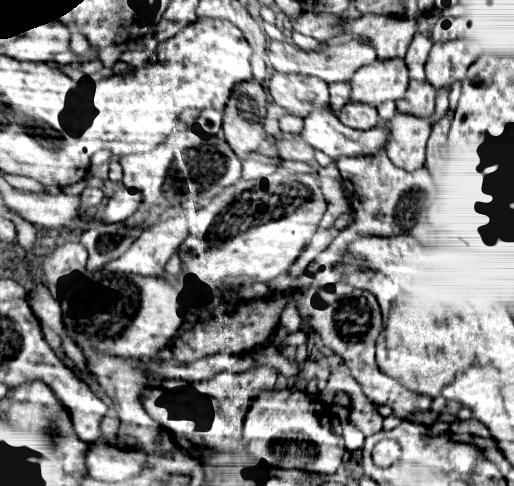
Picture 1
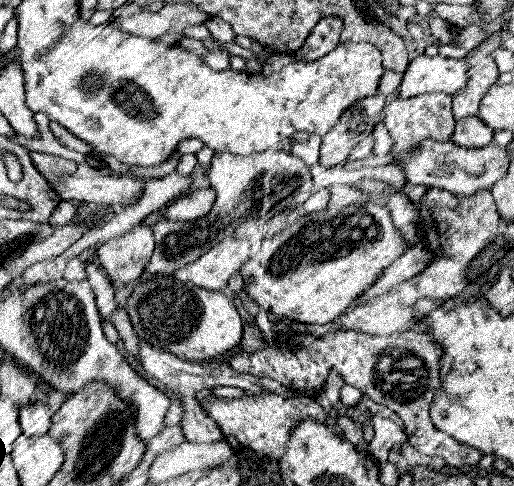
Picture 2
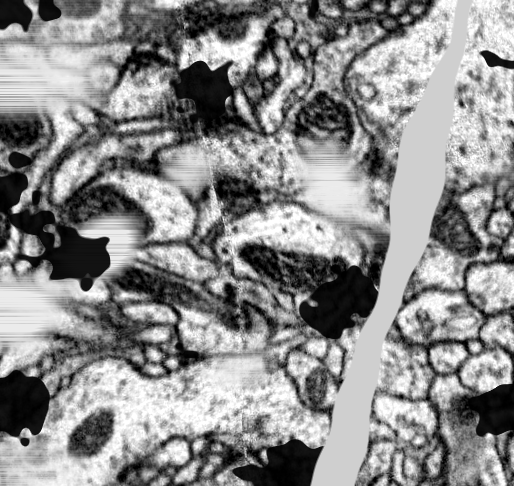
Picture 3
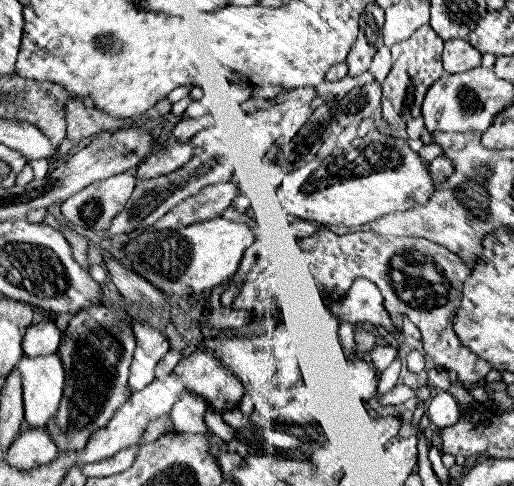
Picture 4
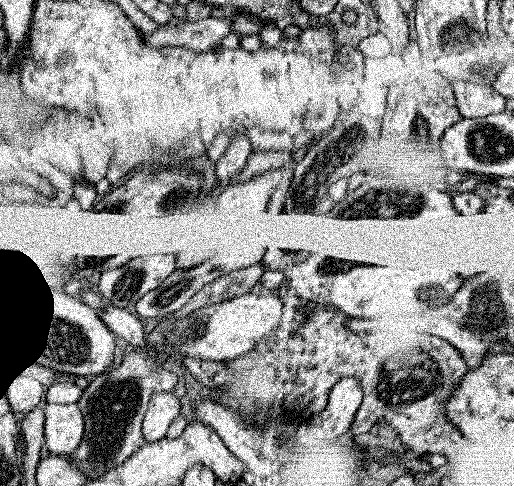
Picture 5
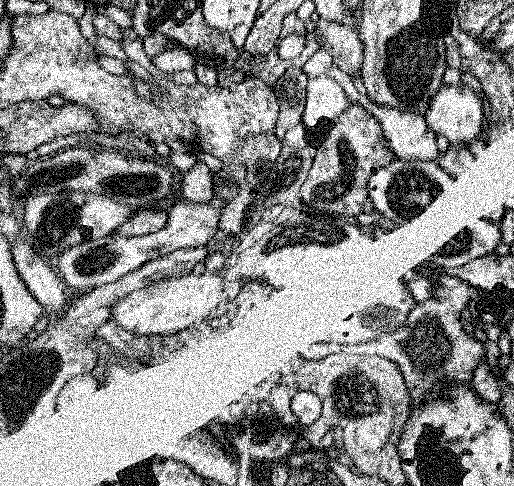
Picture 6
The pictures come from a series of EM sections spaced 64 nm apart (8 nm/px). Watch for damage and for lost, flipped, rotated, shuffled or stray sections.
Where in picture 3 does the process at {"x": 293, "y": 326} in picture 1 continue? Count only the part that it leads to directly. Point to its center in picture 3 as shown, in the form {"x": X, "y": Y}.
{"x": 243, "y": 113}

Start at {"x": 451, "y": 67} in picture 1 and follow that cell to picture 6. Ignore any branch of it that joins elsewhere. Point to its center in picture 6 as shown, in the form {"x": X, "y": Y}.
{"x": 512, "y": 224}

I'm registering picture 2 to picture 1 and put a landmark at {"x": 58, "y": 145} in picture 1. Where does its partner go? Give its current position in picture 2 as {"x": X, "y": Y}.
{"x": 151, "y": 123}

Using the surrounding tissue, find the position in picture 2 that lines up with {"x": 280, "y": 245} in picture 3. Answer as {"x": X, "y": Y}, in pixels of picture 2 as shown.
{"x": 313, "y": 274}

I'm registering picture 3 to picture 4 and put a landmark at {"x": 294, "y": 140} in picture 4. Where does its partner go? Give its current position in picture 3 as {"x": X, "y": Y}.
{"x": 245, "y": 304}

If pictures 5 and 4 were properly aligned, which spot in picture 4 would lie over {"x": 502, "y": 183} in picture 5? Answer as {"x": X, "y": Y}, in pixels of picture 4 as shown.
{"x": 479, "y": 143}

